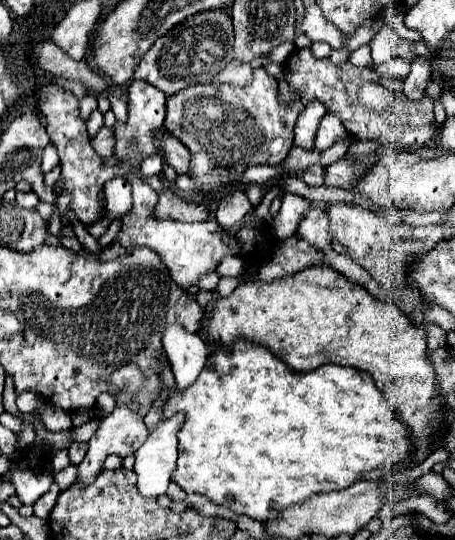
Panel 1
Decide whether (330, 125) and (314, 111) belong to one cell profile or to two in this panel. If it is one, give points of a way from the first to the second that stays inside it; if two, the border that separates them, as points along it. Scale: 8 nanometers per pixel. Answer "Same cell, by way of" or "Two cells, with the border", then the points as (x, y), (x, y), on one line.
Two cells, with the border (313, 149), (315, 136), (317, 130), (319, 129), (319, 124), (328, 113)

